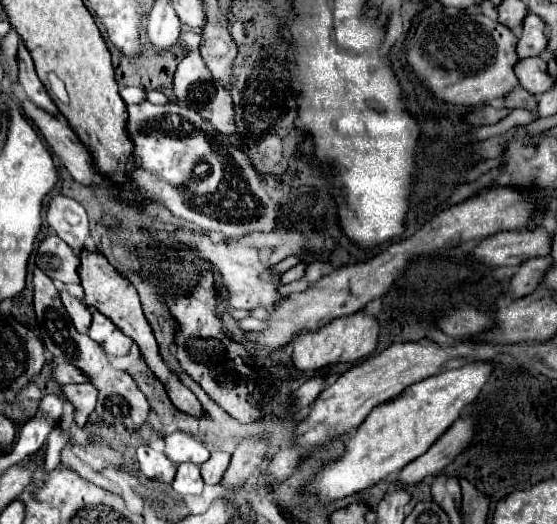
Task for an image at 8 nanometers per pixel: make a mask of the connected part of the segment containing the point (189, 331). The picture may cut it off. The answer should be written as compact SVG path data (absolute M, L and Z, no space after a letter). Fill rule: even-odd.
M209 273L203 275L201 283L199 283L197 287L191 289L191 295L187 295L187 297L173 297L173 299L169 299L167 305L169 305L171 313L175 315L175 319L177 319L179 325L181 325L181 330L179 328L179 332L177 332L175 337L175 343L178 346L176 358L179 360L179 364L183 371L192 377L194 381L199 382L203 374L203 369L201 369L201 364L192 361L194 358L190 355L190 347L187 345L189 339L191 339L191 337L207 337L207 339L219 339L221 343L229 343L229 345L235 343L233 339L229 339L229 337L223 333L221 323L219 323L219 319L215 317L217 291L215 291L215 285L213 285L213 277L211 277Z

